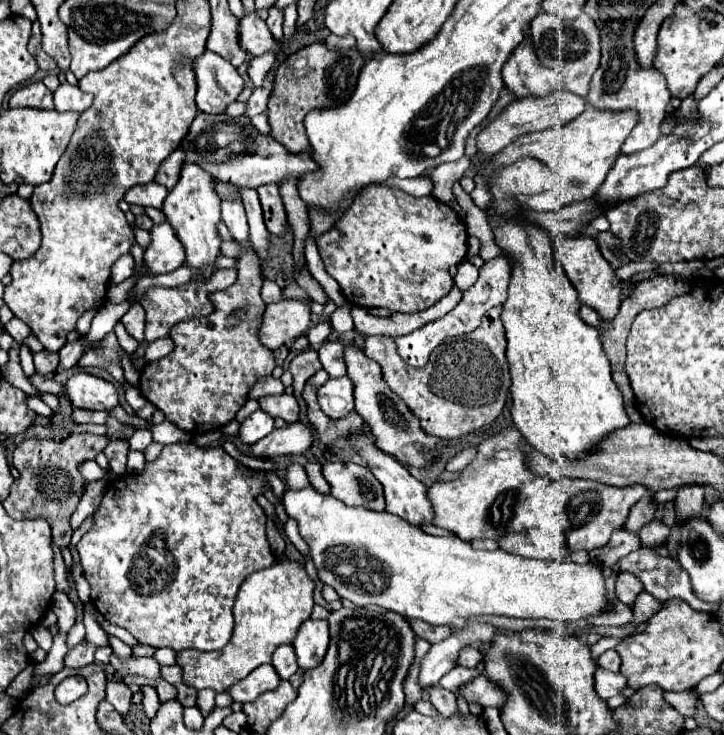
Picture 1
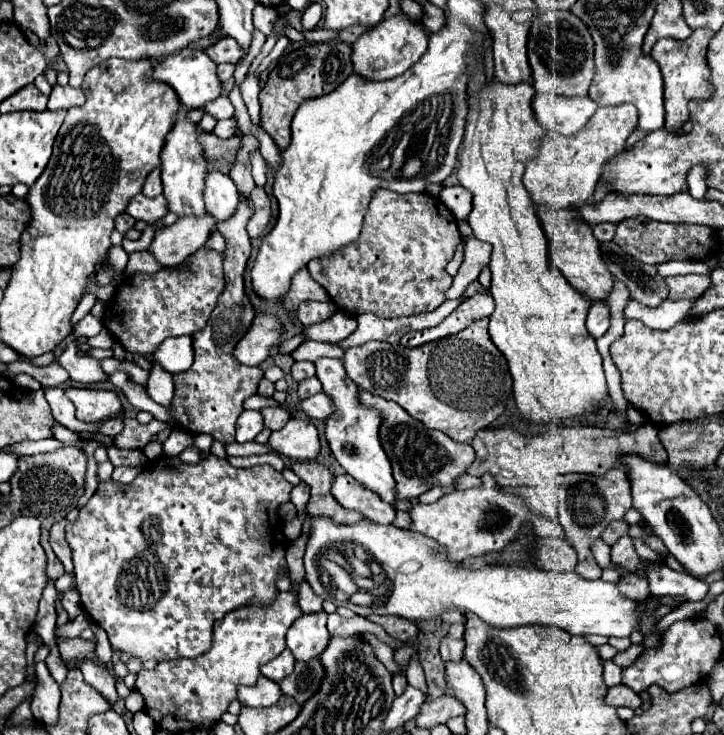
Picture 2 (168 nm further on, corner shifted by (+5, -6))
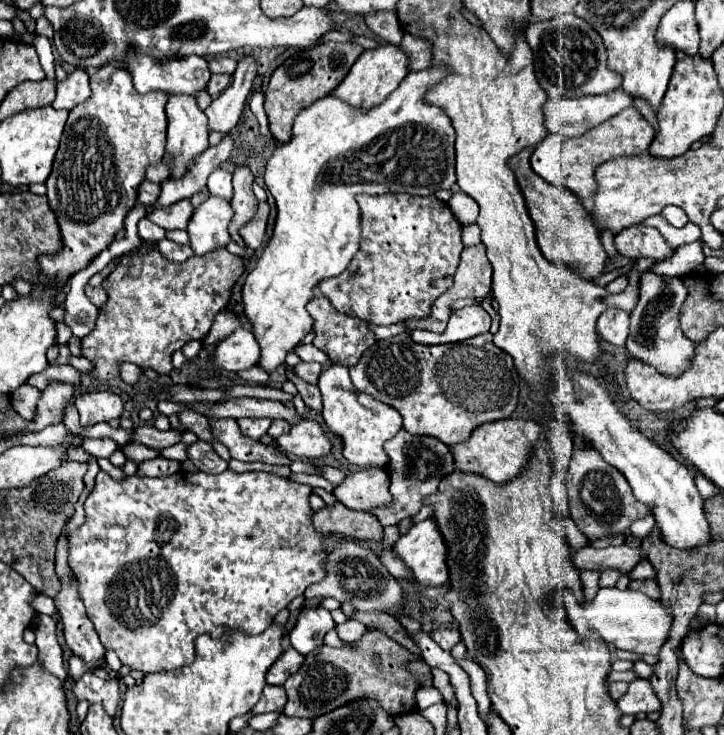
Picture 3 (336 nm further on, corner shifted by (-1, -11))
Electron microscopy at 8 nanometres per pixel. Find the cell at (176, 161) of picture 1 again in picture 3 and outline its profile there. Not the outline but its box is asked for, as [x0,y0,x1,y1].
[138,181,160,205]

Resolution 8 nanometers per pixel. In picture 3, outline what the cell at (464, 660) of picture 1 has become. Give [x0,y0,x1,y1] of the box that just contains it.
[432,629,460,651]

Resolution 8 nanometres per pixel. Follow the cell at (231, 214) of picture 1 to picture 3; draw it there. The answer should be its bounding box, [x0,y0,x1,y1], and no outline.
[208,169,232,201]

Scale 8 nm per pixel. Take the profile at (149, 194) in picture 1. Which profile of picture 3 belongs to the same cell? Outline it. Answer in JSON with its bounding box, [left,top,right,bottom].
[146,199,192,229]

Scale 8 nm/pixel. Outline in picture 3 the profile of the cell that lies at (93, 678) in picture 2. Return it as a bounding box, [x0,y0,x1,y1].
[54,535,104,673]

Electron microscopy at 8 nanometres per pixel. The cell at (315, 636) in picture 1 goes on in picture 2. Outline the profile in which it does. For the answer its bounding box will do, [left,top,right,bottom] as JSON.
[286,612,330,662]

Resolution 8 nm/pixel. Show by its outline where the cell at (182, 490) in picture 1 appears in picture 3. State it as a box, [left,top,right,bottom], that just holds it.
[68,469,340,673]

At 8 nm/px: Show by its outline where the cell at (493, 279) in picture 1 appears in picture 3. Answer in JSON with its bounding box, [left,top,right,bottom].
[412,305,492,345]

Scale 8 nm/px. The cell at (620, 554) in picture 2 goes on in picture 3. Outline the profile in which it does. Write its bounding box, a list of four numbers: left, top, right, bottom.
[600,569,622,587]

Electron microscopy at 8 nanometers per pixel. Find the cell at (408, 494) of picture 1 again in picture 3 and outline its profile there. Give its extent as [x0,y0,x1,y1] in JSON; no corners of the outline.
[318,365,402,469]

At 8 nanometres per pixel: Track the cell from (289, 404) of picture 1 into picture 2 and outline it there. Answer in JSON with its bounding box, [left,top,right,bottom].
[262,408,290,430]

